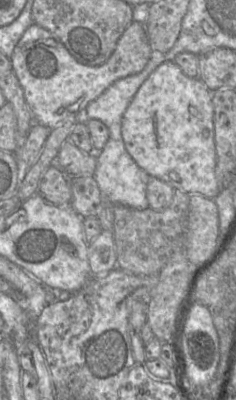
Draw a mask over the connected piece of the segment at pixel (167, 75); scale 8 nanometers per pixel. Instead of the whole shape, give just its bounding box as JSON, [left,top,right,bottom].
[121,61,220,199]

